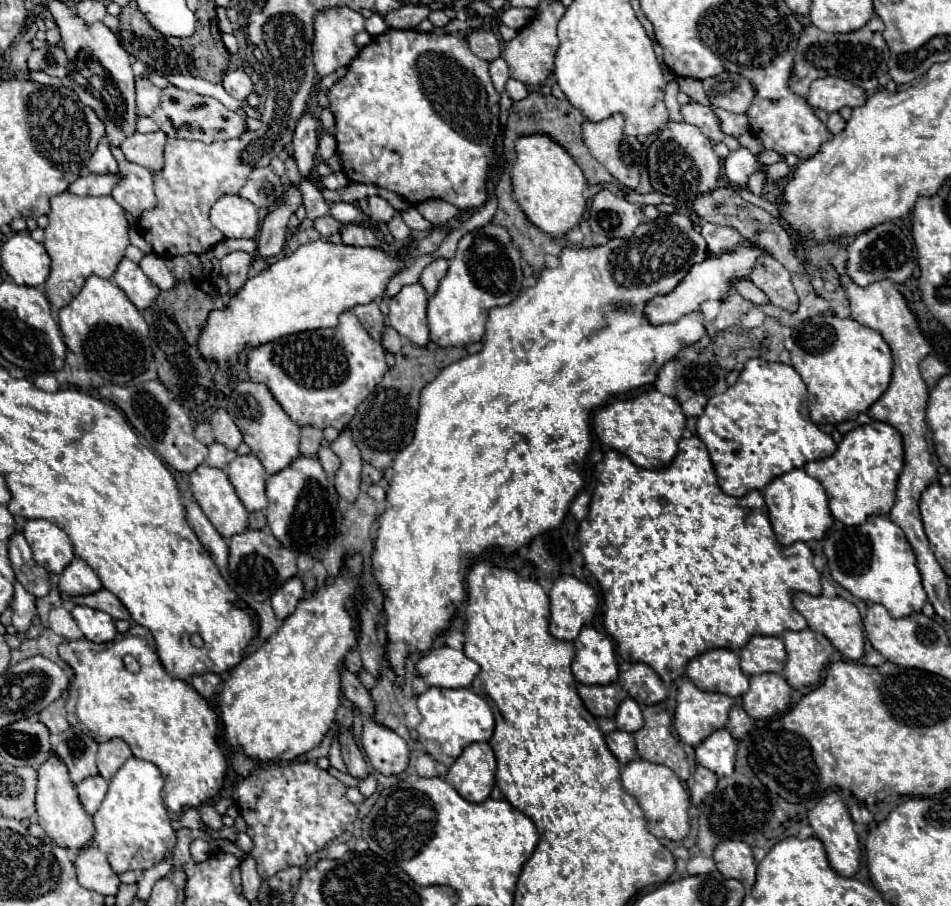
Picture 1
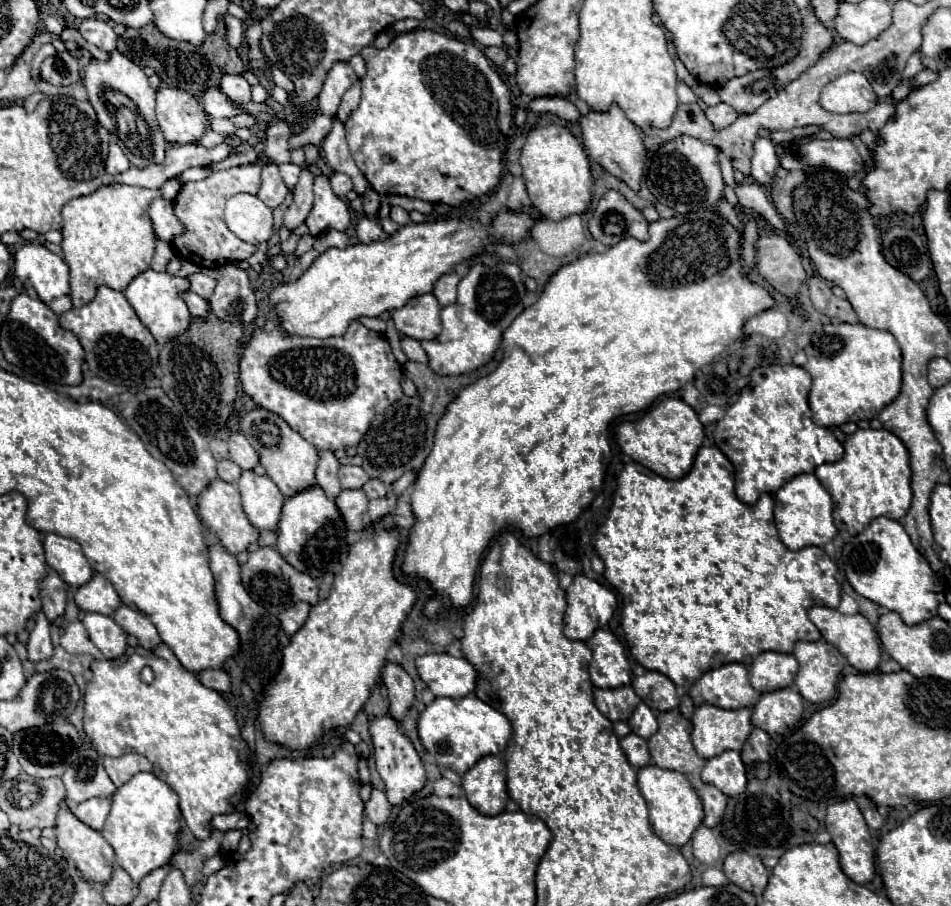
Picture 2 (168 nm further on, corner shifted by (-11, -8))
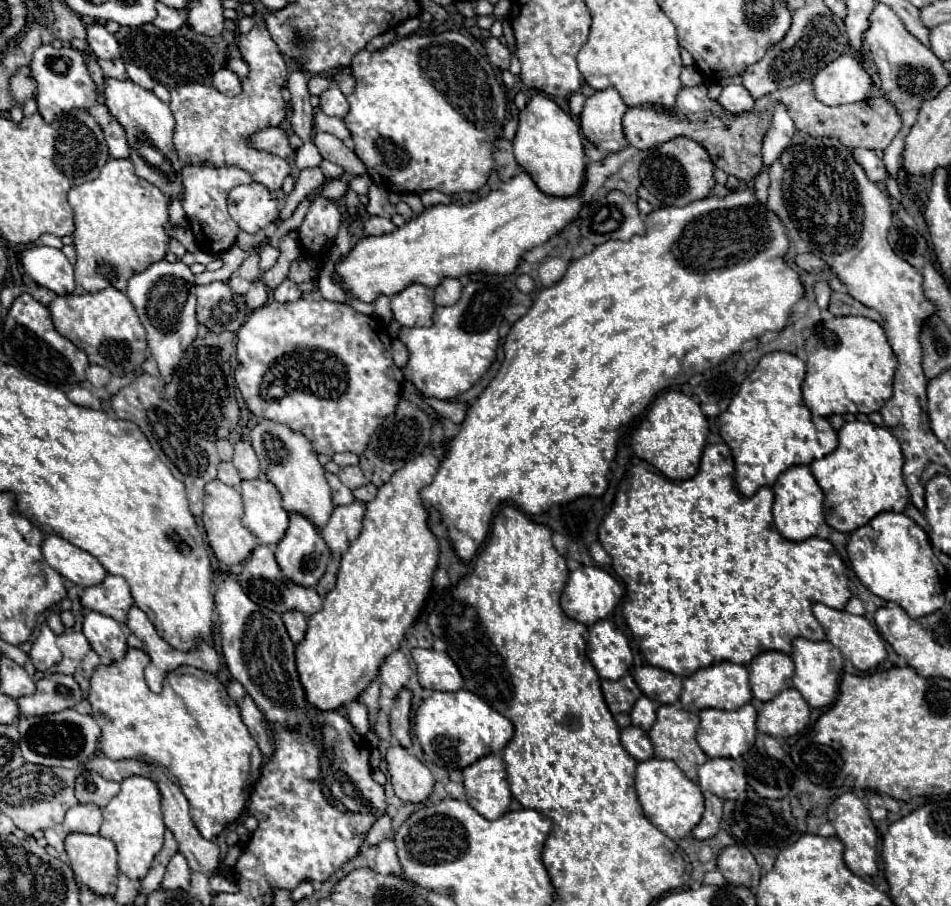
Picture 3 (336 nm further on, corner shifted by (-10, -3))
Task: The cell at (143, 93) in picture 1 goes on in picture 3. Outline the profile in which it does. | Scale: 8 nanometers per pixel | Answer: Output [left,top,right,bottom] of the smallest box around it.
[169,23,291,193]

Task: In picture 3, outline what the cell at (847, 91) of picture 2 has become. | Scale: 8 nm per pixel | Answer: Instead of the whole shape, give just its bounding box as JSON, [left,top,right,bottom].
[813,55,873,105]

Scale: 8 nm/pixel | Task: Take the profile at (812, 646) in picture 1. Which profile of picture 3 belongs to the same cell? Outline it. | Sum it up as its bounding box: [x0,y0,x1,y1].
[791,639,843,707]

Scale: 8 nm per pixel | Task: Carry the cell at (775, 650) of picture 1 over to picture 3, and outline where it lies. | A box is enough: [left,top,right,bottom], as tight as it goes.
[749,651,795,701]

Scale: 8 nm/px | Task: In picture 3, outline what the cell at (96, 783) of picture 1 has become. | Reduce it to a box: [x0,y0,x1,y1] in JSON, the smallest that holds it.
[63,803,103,835]

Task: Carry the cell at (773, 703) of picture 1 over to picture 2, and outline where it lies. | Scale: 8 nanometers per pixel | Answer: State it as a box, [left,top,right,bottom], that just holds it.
[752,688,804,734]

